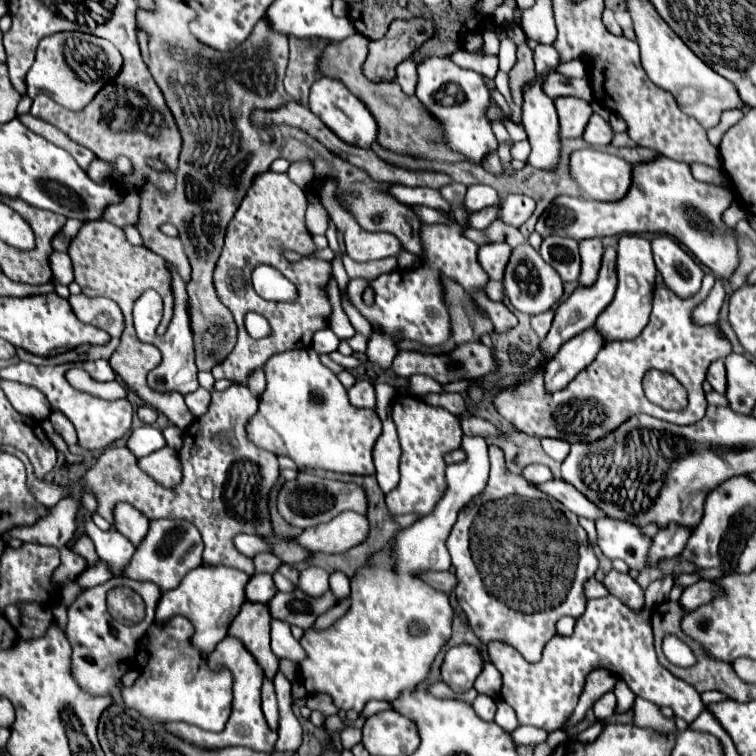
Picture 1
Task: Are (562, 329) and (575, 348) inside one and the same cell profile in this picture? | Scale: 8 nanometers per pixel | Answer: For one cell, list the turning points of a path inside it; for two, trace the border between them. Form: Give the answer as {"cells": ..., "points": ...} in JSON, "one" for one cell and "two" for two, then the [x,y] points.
{"cells":"two","points":[[544,368],[545,364],[557,354],[565,342],[578,336],[581,332],[594,327]]}

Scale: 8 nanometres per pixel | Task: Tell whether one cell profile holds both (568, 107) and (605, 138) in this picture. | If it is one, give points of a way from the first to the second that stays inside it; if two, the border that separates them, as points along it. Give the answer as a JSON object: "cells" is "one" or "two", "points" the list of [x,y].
{"cells":"two","points":[[582,137],[583,132],[585,131],[585,126],[588,124],[589,118],[594,113]]}

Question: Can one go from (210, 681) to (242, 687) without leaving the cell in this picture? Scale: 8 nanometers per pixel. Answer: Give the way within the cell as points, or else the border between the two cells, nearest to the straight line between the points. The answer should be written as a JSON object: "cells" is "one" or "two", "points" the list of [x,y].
{"cells":"two","points":[[160,723],[181,721],[188,722],[209,732],[217,733],[224,730],[232,708],[232,674],[226,670],[214,671],[210,669],[208,653]]}

